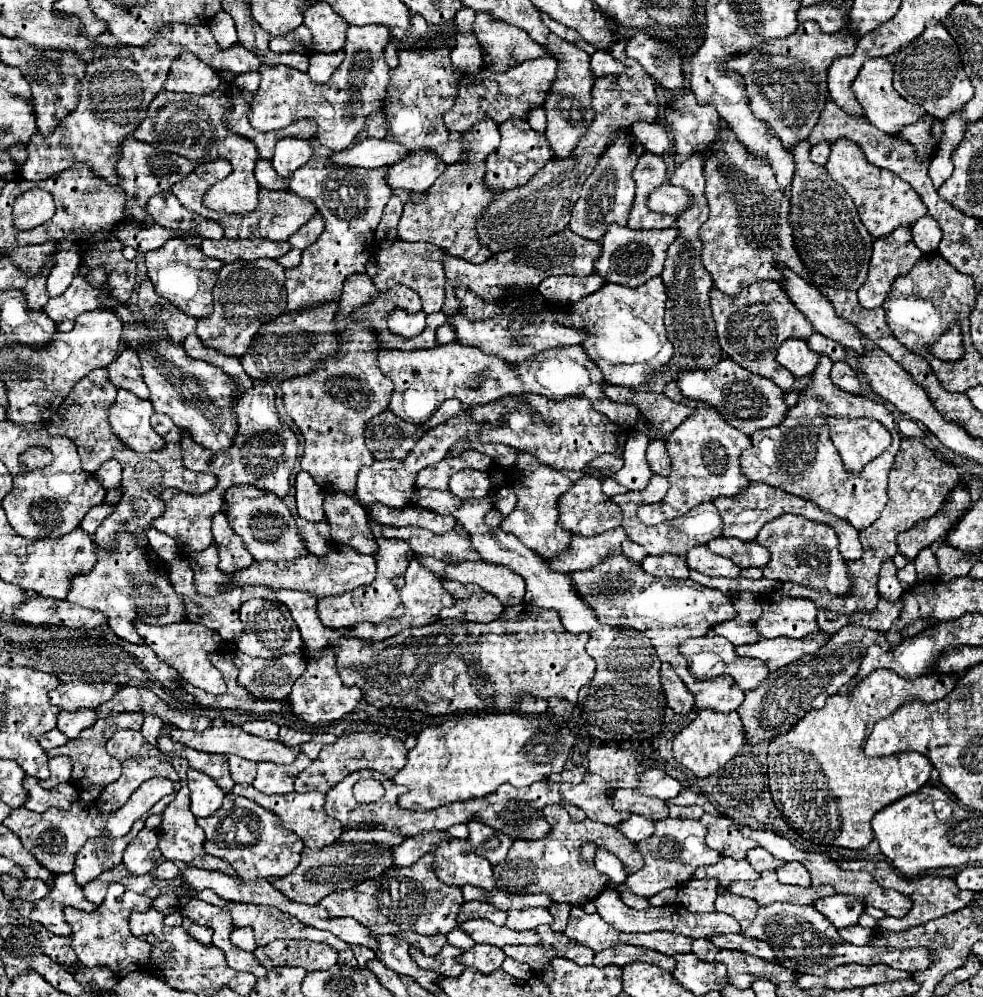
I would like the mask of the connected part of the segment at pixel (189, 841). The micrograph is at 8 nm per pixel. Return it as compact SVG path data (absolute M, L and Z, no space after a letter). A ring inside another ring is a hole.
M179 757L172 758L171 761L175 771L178 773L181 782L181 788L177 792L177 800L171 802L165 812L163 812L163 822L159 826L159 850L161 854L171 860L171 862L183 862L187 866L197 866L197 868L205 868L205 870L217 870L217 872L225 872L229 876L237 876L237 872L221 858L209 856L203 848L205 844L205 834L201 832L201 828L197 826L197 818L193 816L193 812L189 810L189 788L187 788L187 760Z

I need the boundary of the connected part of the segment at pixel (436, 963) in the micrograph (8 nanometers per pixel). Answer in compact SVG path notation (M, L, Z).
M445 944L445 948L441 948L441 952L435 954L435 956L423 954L423 950L417 948L417 946L409 948L409 952L411 952L411 956L413 956L413 960L417 962L419 968L433 970L433 972L437 972L441 976L459 976L465 970L465 964L461 964L457 960L461 950L451 946L451 944Z

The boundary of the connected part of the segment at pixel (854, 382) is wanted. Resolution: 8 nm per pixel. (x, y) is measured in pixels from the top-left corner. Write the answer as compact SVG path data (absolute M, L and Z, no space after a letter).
M833 362L831 380L833 380L835 386L839 386L845 392L851 392L851 394L859 394L861 392L859 374L855 370L851 370L851 366L847 362Z

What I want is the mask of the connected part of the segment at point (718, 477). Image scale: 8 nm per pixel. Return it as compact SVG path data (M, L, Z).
M671 380L665 386L663 394L677 404L689 406L693 410L693 414L689 414L665 440L667 452L671 458L669 490L659 504L653 504L653 506L643 504L643 508L639 508L639 518L647 526L655 526L655 524L673 520L677 516L683 516L697 504L711 502L719 496L733 496L749 486L745 476L741 476L741 468L739 468L739 454L743 450L747 450L751 444L749 436L743 434L741 430L735 430L733 426L729 426L723 420L721 412L717 412L717 408L713 408L711 404L685 398L679 392L677 380Z

